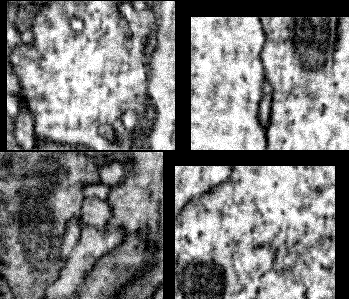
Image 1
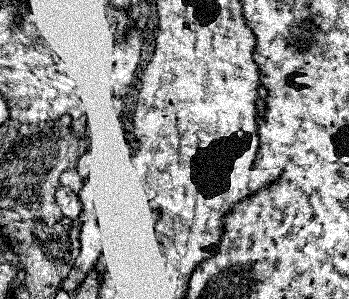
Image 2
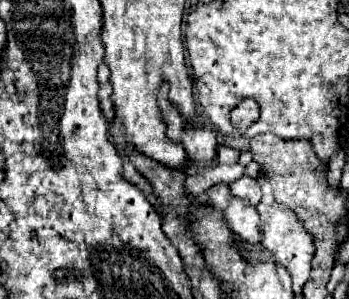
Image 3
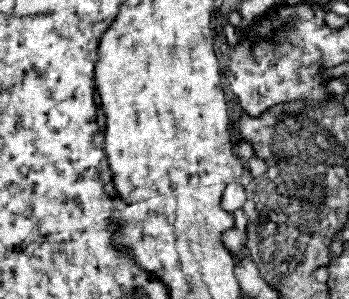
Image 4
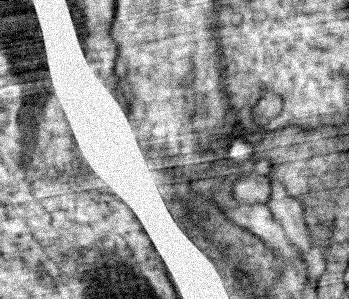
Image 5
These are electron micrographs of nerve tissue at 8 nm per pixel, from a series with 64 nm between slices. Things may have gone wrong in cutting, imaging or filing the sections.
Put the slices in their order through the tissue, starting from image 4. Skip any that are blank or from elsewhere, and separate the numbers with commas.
4, 2, 1, 5, 3

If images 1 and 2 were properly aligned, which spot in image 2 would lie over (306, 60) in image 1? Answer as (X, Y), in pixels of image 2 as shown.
(296, 56)

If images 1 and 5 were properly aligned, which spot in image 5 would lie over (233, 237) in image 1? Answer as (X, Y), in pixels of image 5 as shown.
(81, 243)

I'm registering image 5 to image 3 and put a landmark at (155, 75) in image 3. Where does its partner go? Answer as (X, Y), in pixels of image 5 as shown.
(180, 65)

